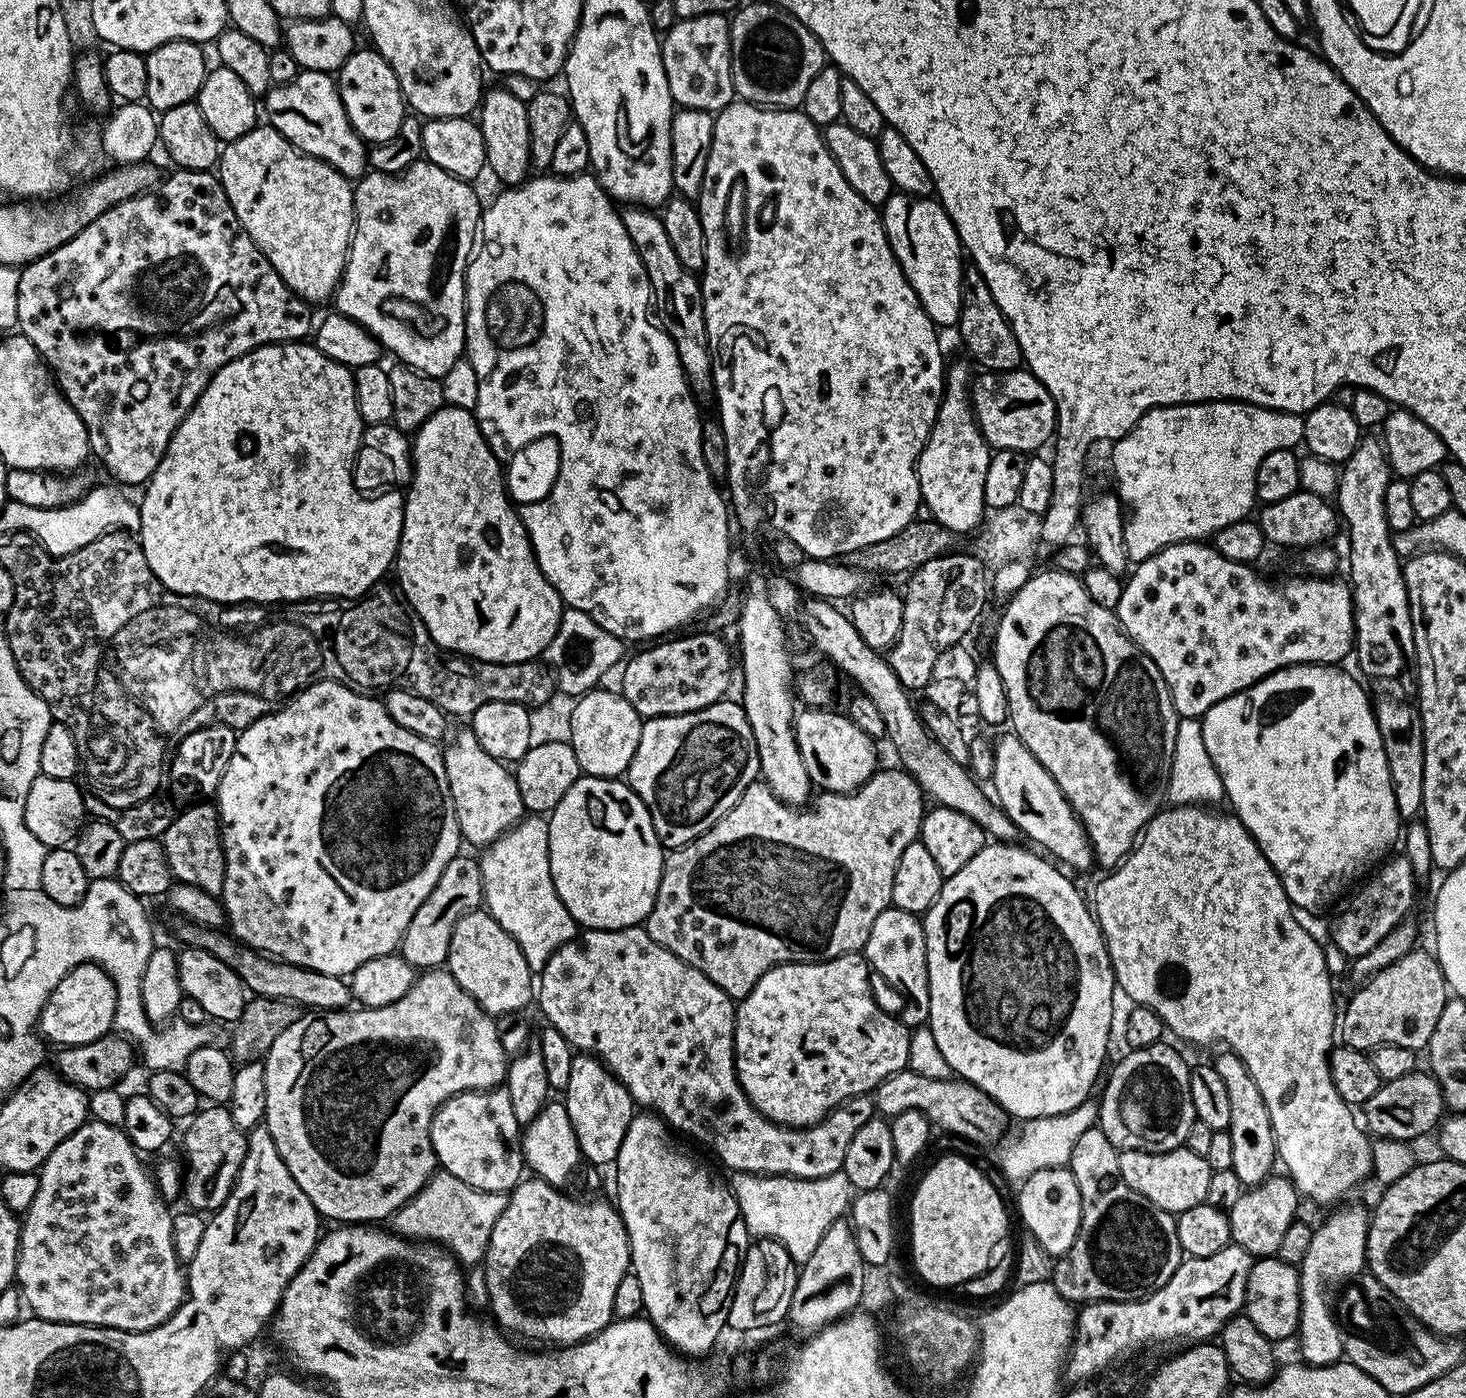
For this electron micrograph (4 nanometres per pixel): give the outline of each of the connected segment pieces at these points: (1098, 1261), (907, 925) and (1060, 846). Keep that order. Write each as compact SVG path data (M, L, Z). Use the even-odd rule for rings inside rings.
M1099 1126L1078 1138L1067 1167L1078 1182L1082 1222L1074 1246L1055 1261L1056 1269L1050 1275L1058 1294L1073 1305L1083 1306L1095 1300L1141 1300L1154 1290L1162 1290L1185 1259L1178 1242L1176 1216L1126 1186L1120 1173L1120 1152Z
M889 906L874 918L874 926L870 926L870 938L862 949L862 955L868 961L871 971L876 972L900 995L904 1005L898 1011L898 1019L910 1030L927 1025L930 1014L930 986L928 985L928 963L926 962L926 938L921 917L914 912L907 912L895 906Z
M1015 734L1007 735L1000 741L997 739L994 744L990 784L996 787L995 799L998 801L998 807L1016 823L1017 829L1023 835L1025 832L1034 843L1041 844L1045 848L1043 851L1061 865L1069 864L1080 872L1093 867L1092 844L1080 825L1076 811L1062 794L1058 782L1054 782L1054 778L1044 769L1042 762L1038 762L1038 758L1030 754L1030 750Z

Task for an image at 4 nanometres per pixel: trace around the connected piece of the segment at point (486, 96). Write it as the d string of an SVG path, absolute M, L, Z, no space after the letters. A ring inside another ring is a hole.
M496 86L493 92L483 93L478 105L478 123L486 142L487 164L498 174L504 186L523 184L529 179L532 168L527 103L514 98L514 94L510 94L504 87Z

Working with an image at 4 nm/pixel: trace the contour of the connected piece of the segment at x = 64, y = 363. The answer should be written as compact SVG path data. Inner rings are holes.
M173 171L173 176L165 175L162 183L151 192L143 192L141 196L130 198L94 218L90 226L86 226L70 242L58 246L42 258L32 260L19 269L18 278L18 318L19 331L35 348L40 351L44 363L48 365L56 387L64 393L65 398L74 406L78 418L88 431L88 447L91 455L109 472L117 485L147 485L148 479L158 470L158 462L166 454L166 446L170 446L170 438L174 430L186 418L186 414L198 402L202 390L210 382L212 375L226 362L234 362L242 354L267 344L290 344L300 342L304 336L313 331L314 316L309 305L301 296L295 296L282 282L278 270L270 266L266 254L252 241L250 234L242 226L238 214L234 214L234 206L230 206L230 198L226 198L226 190L220 184L219 175L207 172Z

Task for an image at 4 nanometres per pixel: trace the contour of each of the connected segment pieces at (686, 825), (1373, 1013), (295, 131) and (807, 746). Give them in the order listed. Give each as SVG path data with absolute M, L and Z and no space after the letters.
M725 698L697 712L645 719L642 738L638 742L638 750L634 750L626 780L638 794L638 798L642 798L654 822L654 830L660 843L665 849L671 850L689 844L691 840L710 830L710 826L714 826L718 818L725 816L736 805L738 798L742 798L744 791L759 776L758 750L754 734L750 730L750 722L737 701L735 704L732 698Z
M1420 951L1406 953L1398 962L1386 966L1386 970L1357 987L1360 989L1349 998L1345 1008L1343 1005L1338 1020L1338 1036L1343 1047L1356 1048L1362 1053L1379 1044L1427 1049L1430 1034L1434 1034L1434 1026L1438 1026L1438 1018L1450 999L1450 989L1435 955L1431 951Z
M301 70L289 84L269 88L268 95L262 100L262 112L268 115L267 123L277 128L294 147L326 162L349 181L359 181L369 171L369 145L356 133L354 126L350 126L337 81L329 73Z
M808 708L795 717L796 741L813 785L826 792L855 792L878 770L877 741L858 728L847 714Z

